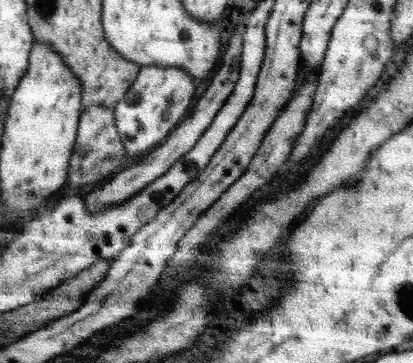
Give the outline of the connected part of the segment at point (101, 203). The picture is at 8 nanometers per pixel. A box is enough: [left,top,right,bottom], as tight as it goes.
[85,21,245,213]

